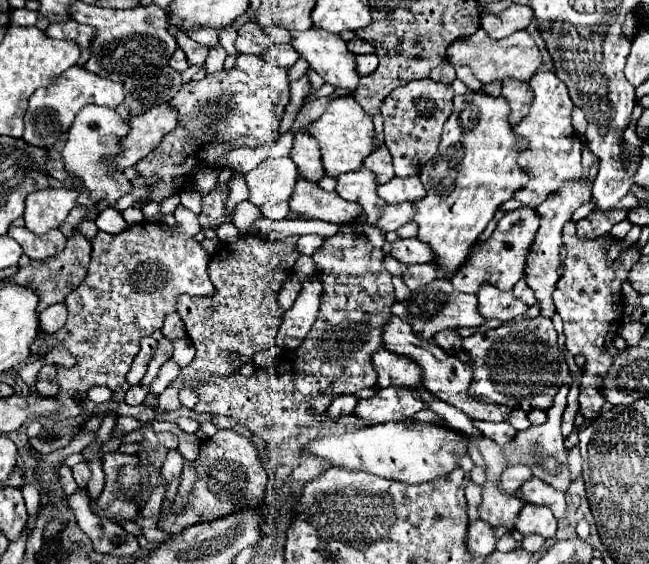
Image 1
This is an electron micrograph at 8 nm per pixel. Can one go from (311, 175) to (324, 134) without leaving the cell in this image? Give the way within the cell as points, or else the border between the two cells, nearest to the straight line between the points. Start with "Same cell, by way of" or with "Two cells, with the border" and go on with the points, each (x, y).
Two cells, with the border (305, 128), (306, 133), (309, 133), (311, 138), (316, 139), (318, 142), (325, 174)

